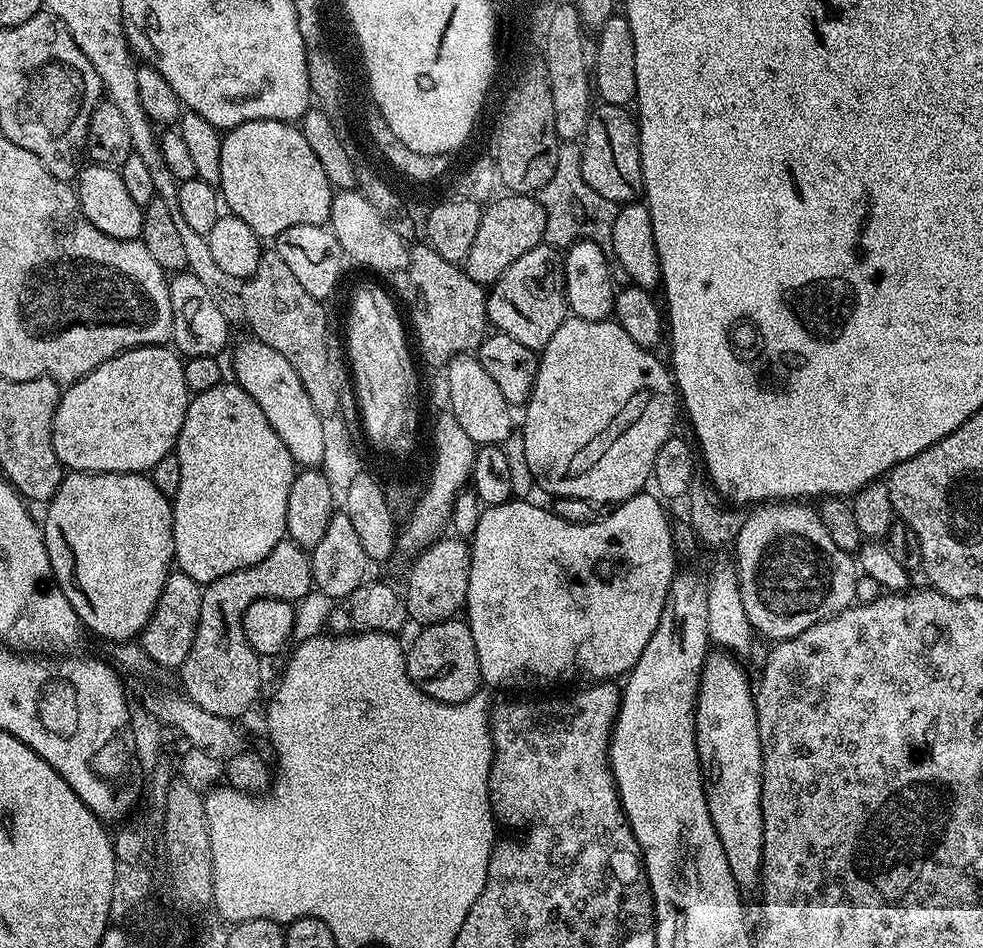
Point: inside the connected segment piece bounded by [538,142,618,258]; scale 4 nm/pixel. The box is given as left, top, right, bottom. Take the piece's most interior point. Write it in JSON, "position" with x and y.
{"position":[566,193]}

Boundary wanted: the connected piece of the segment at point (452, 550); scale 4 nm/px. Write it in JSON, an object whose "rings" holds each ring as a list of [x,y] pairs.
{"rings":[[[449,539],[437,540],[413,559],[416,561],[408,574],[408,589],[402,592],[404,610],[422,626],[453,619],[459,613],[456,611],[459,608],[461,611],[468,603],[472,550],[467,539]]]}

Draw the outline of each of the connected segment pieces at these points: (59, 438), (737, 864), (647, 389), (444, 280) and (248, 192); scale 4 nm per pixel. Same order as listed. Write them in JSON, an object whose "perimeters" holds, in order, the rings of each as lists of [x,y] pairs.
{"perimeters":[[[[147,344],[144,348],[126,348],[63,389],[52,423],[54,450],[65,469],[73,472],[147,473],[175,449],[189,399],[184,360],[171,347]]],[[[709,655],[702,669],[696,698],[696,749],[700,759],[700,775],[704,777],[704,797],[710,810],[710,822],[714,822],[714,830],[718,830],[718,842],[722,842],[722,850],[726,850],[726,866],[730,866],[734,882],[740,887],[741,893],[748,894],[759,889],[760,867],[764,857],[764,827],[760,805],[764,759],[760,749],[753,685],[748,685],[747,674],[731,660],[731,655],[720,655],[724,656]]],[[[569,315],[554,330],[554,338],[546,342],[546,346],[539,353],[540,365],[538,374],[534,382],[534,390],[530,394],[528,403],[523,405],[524,441],[526,442],[526,466],[530,466],[530,474],[534,481],[535,487],[544,492],[549,492],[549,497],[559,498],[582,498],[592,504],[601,506],[615,506],[623,504],[624,501],[632,499],[634,496],[641,495],[645,491],[644,483],[652,480],[652,471],[654,470],[654,458],[658,458],[658,450],[662,442],[666,442],[669,436],[673,435],[676,424],[676,408],[678,412],[678,393],[676,391],[676,382],[672,378],[672,373],[662,361],[656,357],[655,351],[638,346],[638,342],[633,342],[630,334],[622,330],[622,326],[616,324],[615,319],[599,320],[590,322],[586,318],[578,318]]],[[[424,242],[409,251],[407,276],[416,291],[412,324],[416,327],[421,358],[428,364],[444,366],[452,357],[479,348],[490,328],[485,289],[468,277],[459,263],[442,258],[442,254]]],[[[255,120],[229,128],[223,133],[222,174],[218,185],[219,195],[231,215],[242,218],[250,230],[261,238],[275,238],[282,230],[299,224],[327,225],[332,215],[334,189],[322,170],[322,162],[310,150],[303,132],[295,123],[286,120]]]]}

